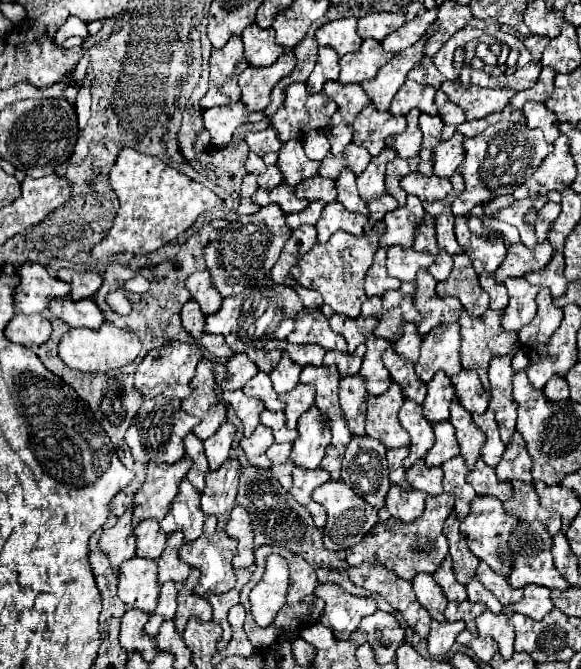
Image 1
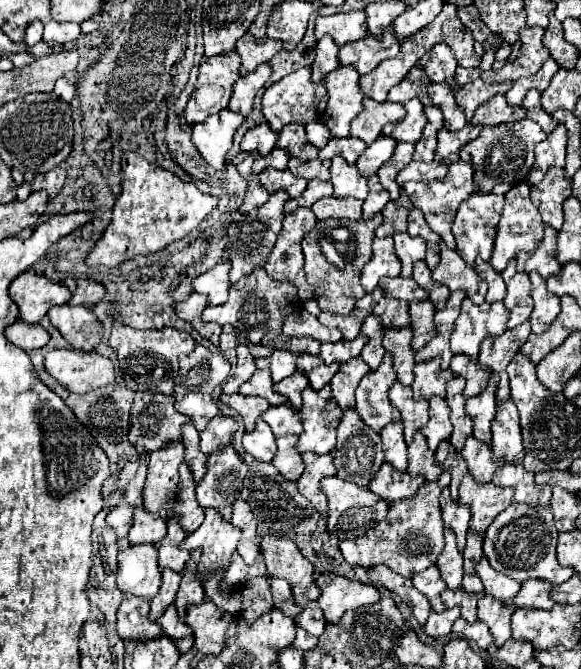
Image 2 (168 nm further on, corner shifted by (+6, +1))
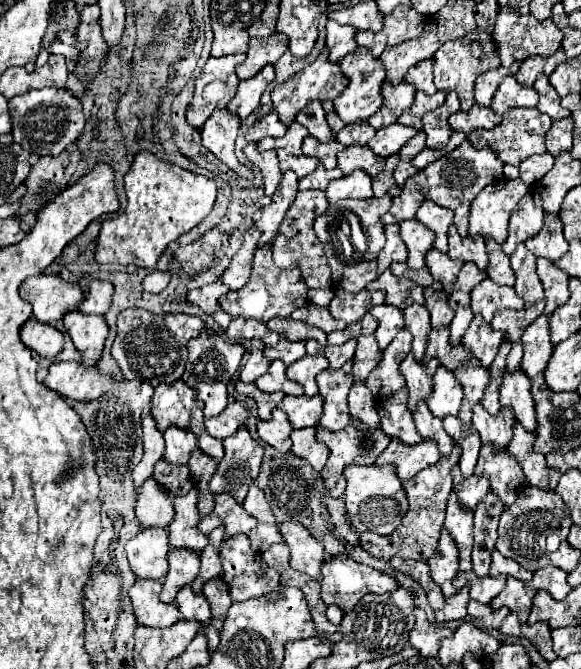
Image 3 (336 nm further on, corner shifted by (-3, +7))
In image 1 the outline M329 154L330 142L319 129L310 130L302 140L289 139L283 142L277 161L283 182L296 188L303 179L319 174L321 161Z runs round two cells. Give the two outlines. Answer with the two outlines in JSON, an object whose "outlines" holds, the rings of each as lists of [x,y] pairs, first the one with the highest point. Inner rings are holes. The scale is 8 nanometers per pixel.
{"outlines":[[[[312,129],[302,138],[304,152],[309,159],[322,161],[331,154],[331,145],[322,130]]],[[[289,139],[283,142],[278,153],[278,167],[282,172],[283,182],[296,188],[303,179],[319,174],[321,161],[309,159],[299,139]]]]}

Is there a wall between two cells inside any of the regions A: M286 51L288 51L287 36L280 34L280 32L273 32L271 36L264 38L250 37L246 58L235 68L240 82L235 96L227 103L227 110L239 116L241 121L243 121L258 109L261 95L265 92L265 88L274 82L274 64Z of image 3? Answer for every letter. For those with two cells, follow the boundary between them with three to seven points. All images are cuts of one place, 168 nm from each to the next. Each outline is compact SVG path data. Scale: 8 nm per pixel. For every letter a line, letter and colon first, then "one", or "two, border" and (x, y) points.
A: two, border (273, 65), (269, 63), (251, 77), (240, 80)

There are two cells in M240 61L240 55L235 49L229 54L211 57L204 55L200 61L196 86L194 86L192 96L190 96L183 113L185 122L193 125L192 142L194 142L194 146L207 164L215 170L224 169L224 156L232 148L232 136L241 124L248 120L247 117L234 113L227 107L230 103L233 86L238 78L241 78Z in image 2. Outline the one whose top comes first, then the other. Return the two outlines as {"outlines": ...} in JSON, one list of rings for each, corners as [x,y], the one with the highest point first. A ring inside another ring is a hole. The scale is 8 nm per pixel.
{"outlines":[[[[236,50],[218,56],[203,56],[192,96],[183,117],[188,124],[197,124],[230,103],[233,86],[240,77],[240,55]]],[[[226,107],[193,124],[192,142],[208,165],[215,170],[224,169],[224,156],[232,148],[232,136],[246,120],[247,117]]]]}

